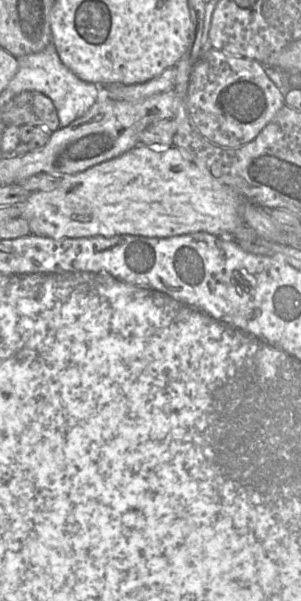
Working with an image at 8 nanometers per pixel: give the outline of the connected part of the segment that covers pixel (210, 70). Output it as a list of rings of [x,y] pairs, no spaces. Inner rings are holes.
[[[206,47],[194,64],[188,83],[187,108],[198,132],[224,148],[240,148],[254,140],[285,105],[282,92],[257,60]]]

